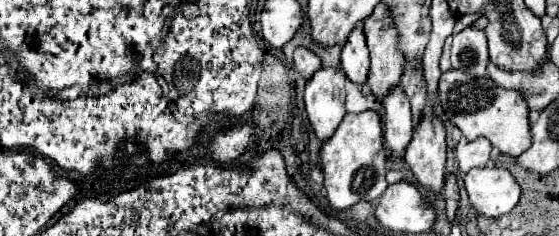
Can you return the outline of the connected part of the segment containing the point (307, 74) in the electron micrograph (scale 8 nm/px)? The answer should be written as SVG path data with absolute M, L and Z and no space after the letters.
M297 48L295 52L293 52L293 66L295 66L295 70L303 76L303 78L311 78L319 68L321 68L321 62L319 62L319 58L313 54L313 52L309 52L309 50L305 50L305 48Z

